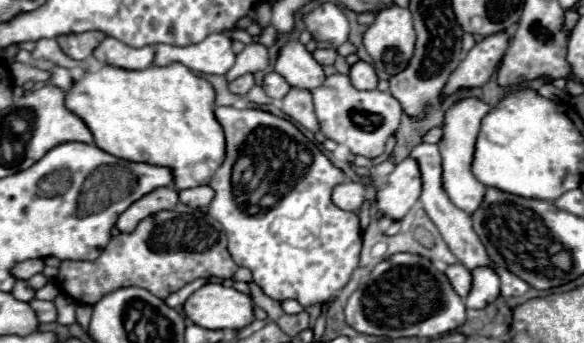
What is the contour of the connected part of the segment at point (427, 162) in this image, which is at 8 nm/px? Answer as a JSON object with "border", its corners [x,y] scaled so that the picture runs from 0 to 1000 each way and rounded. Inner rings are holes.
{"border":[[[723,420],[711,426],[702,455],[709,461],[716,481],[717,496],[721,496],[721,525],[724,525],[724,560],[721,560],[721,601],[724,612],[731,618],[731,630],[741,641],[741,653],[752,665],[759,700],[765,706],[769,729],[783,746],[783,758],[810,787],[817,776],[844,776],[844,764],[837,758],[834,735],[830,735],[830,717],[824,711],[824,700],[817,694],[817,682],[810,676],[810,659],[807,659],[807,630],[793,612],[786,612],[783,601],[776,601],[769,589],[769,571],[762,566],[762,548],[759,548],[759,531],[755,531],[755,449],[752,449],[752,431],[748,420],[731,420],[724,426],[724,452],[721,452]]]}

